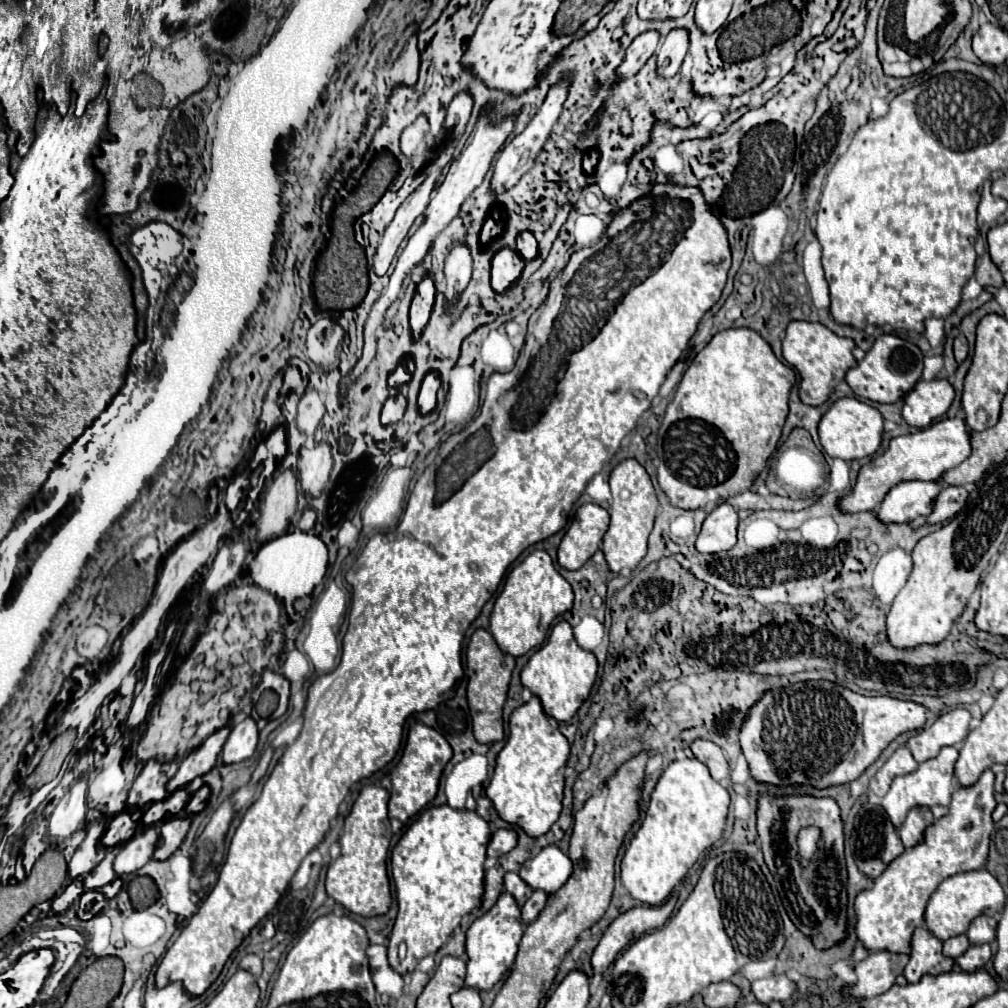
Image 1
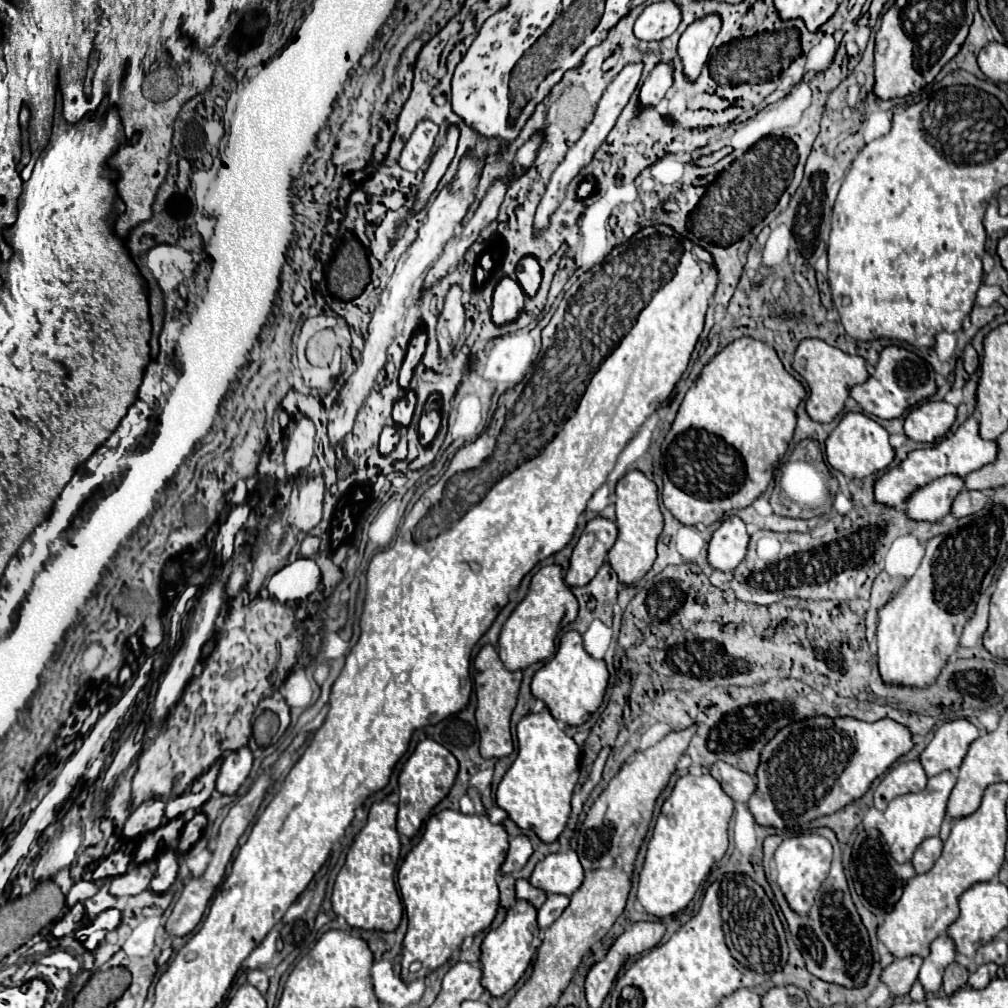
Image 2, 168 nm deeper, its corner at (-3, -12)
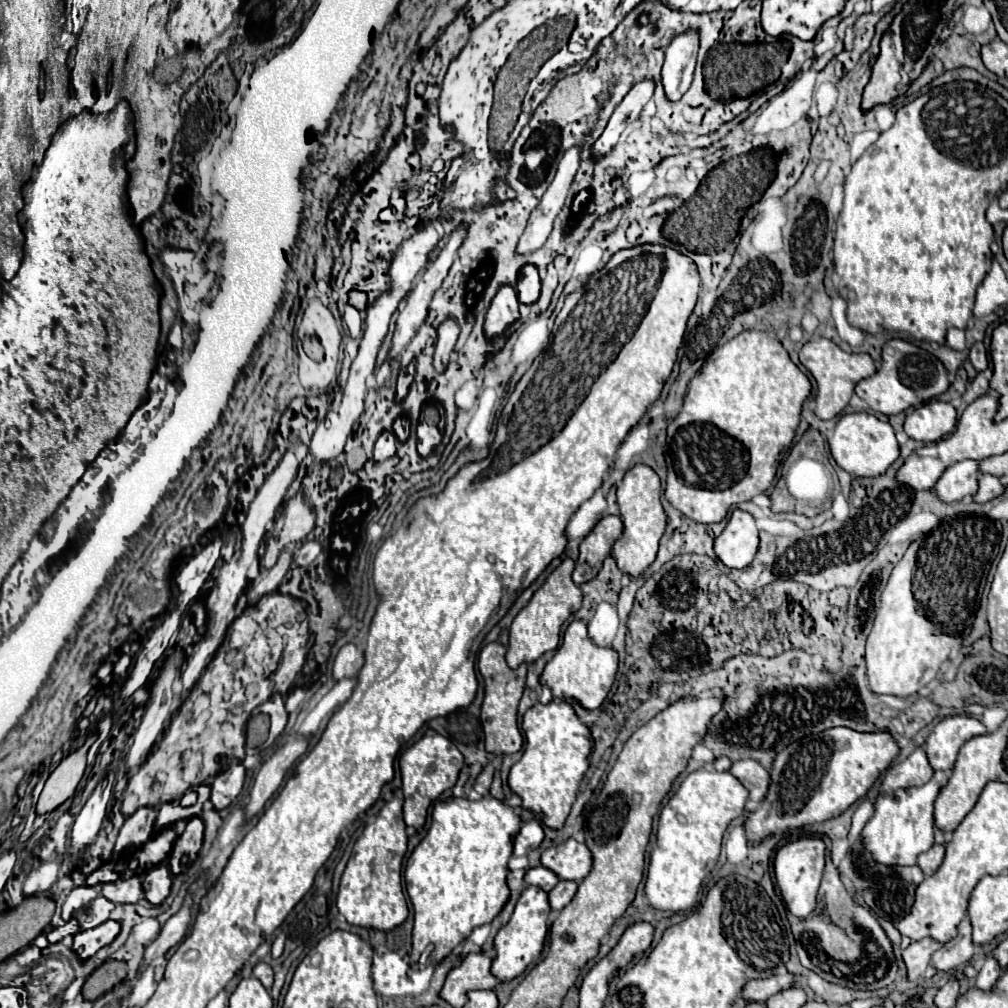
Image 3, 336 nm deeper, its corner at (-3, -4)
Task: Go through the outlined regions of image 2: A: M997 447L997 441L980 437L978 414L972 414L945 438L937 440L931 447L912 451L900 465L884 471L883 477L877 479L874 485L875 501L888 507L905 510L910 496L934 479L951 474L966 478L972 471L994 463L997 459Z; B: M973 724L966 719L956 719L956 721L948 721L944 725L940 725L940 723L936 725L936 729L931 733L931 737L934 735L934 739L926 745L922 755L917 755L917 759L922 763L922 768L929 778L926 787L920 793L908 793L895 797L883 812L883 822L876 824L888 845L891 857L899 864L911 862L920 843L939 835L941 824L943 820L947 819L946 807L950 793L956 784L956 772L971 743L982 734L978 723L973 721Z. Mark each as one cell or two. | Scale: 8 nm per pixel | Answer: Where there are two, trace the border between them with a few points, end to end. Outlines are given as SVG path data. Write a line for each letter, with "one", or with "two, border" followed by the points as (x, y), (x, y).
A: one
B: two, border (955, 773), (951, 770), (944, 770), (928, 777)

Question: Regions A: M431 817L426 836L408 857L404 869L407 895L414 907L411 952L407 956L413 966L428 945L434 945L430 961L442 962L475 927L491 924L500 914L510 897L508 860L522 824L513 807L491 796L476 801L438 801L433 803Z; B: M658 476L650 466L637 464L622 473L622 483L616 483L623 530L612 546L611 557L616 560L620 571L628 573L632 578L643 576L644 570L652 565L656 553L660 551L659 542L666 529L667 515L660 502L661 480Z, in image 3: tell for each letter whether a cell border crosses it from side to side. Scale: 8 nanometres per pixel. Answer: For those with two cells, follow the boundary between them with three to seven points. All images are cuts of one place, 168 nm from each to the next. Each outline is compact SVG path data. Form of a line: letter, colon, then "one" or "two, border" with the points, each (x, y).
A: one
B: one

